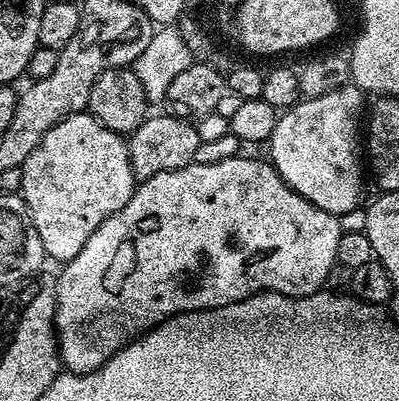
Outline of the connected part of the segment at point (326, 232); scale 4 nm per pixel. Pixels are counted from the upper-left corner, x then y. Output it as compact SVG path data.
M239 155L232 159L224 159L220 163L207 165L185 165L183 169L168 171L160 175L152 175L152 179L141 182L134 193L124 203L120 211L116 211L99 229L84 243L80 255L61 266L62 278L57 278L58 305L54 309L54 327L58 339L60 361L69 372L91 373L102 368L113 353L123 345L129 345L135 337L162 324L167 317L177 317L179 313L191 313L197 309L215 309L225 307L237 301L243 301L256 293L283 293L289 297L307 297L309 293L317 293L327 284L327 277L336 262L336 243L340 243L343 228L339 218L333 213L316 207L308 199L286 186L286 181L274 170L269 160L257 161L254 157Z

